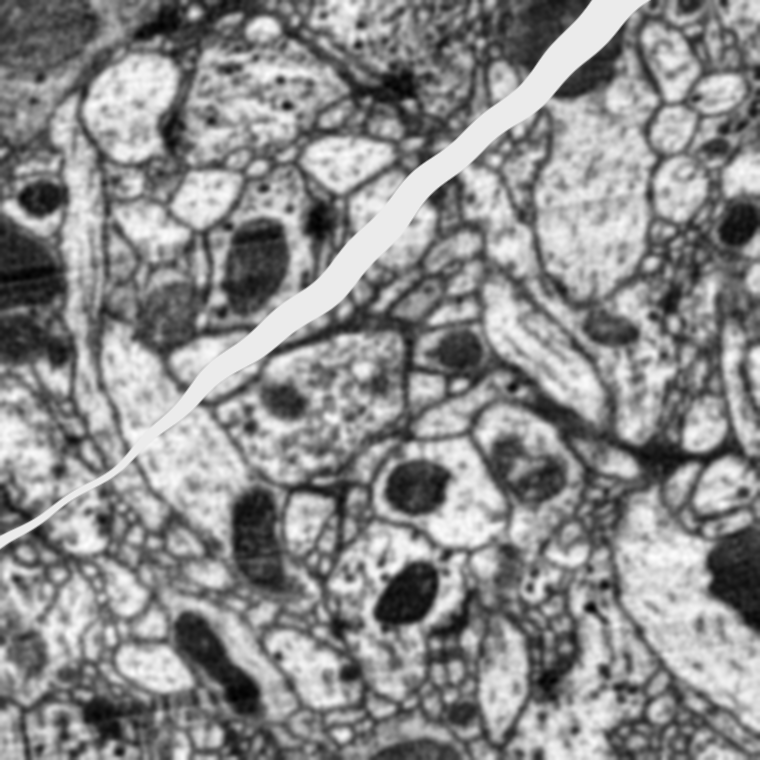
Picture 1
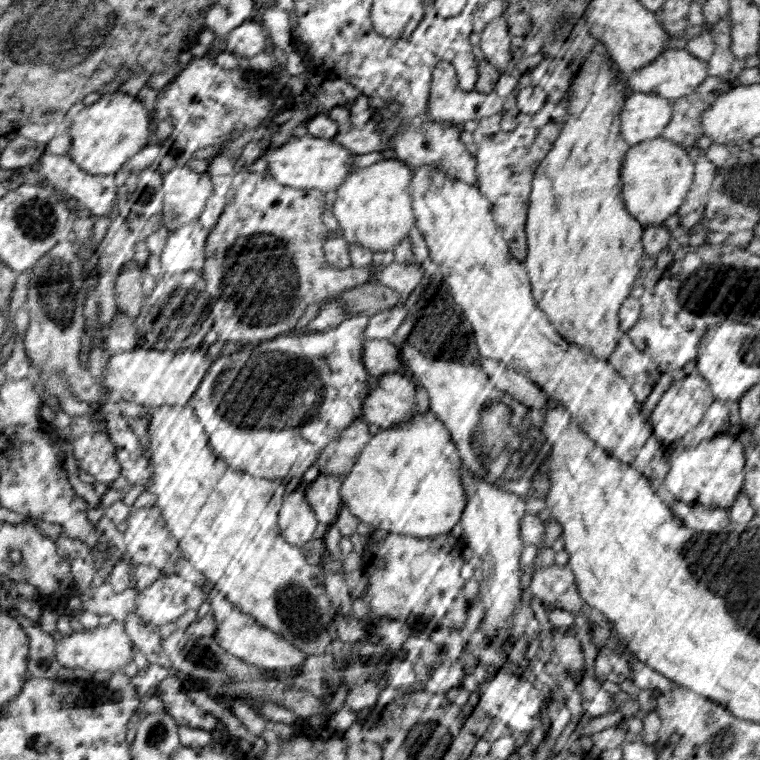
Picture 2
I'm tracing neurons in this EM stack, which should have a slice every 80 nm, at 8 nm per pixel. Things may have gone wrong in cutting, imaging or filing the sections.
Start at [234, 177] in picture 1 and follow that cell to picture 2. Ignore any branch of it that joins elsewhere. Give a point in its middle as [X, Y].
[185, 193]

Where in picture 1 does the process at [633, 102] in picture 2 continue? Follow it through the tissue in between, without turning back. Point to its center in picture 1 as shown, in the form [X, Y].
[672, 127]

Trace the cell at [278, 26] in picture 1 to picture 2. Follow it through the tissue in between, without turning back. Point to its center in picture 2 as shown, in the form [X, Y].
[247, 40]

